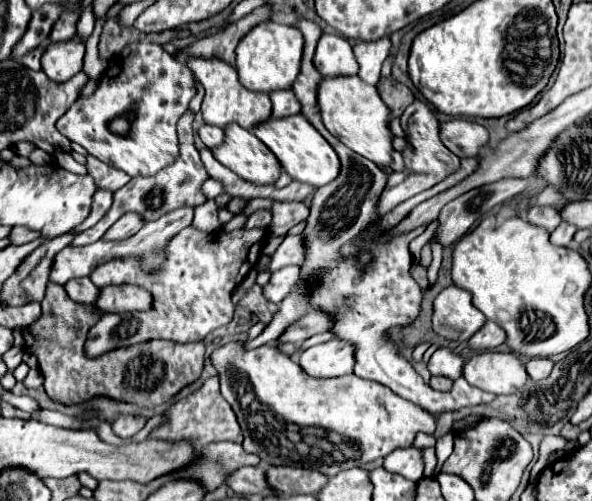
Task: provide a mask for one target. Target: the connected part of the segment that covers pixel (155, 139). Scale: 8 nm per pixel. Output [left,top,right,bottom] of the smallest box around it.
[57,42,195,176]

